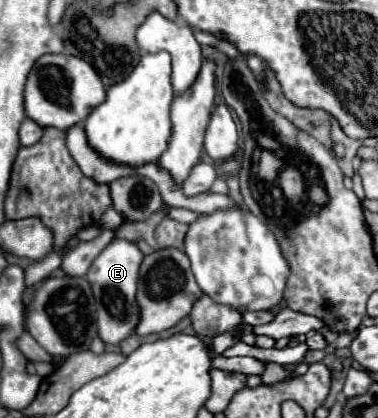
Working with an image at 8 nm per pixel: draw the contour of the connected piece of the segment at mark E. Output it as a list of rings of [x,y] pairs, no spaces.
[[[116,238],[106,250],[102,250],[102,254],[92,262],[86,274],[96,298],[98,334],[104,340],[104,344],[120,344],[122,340],[130,338],[136,332],[136,326],[140,322],[140,306],[136,302],[136,290],[142,260],[144,254],[138,250],[134,242]]]

